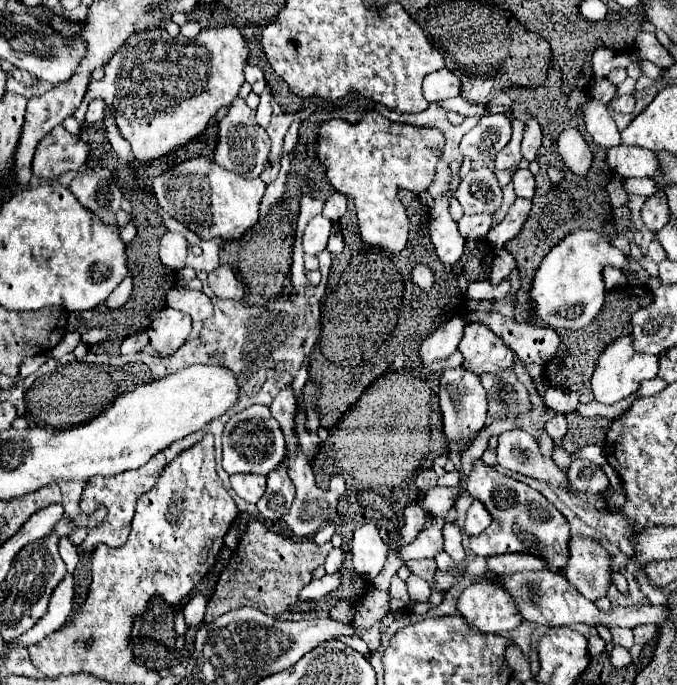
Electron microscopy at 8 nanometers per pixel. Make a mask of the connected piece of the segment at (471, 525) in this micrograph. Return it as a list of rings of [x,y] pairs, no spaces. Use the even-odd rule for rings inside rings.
[[[474,500],[472,506],[468,508],[468,514],[466,514],[464,532],[468,536],[478,536],[482,530],[486,530],[486,526],[490,526],[490,522],[492,522],[492,516],[486,510],[486,506],[482,506],[482,502]]]

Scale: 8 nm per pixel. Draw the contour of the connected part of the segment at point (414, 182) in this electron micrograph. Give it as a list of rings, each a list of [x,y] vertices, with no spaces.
[[[370,110],[356,124],[350,124],[340,118],[320,124],[318,140],[316,140],[316,158],[324,164],[328,182],[334,186],[334,190],[346,192],[352,196],[356,204],[360,238],[366,248],[378,248],[378,250],[386,250],[386,254],[398,254],[406,246],[410,224],[408,224],[406,210],[398,200],[398,190],[414,186],[414,194],[426,192],[430,184],[436,180],[436,166],[440,162],[440,150],[444,150],[444,144],[446,144],[446,138],[442,130],[428,128],[428,126],[422,128],[422,126],[410,126],[410,124],[396,124],[384,118],[378,110]]]

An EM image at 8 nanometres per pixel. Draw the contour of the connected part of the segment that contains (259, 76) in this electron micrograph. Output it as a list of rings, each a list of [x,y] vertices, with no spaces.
[[[246,64],[244,66],[244,76],[246,76],[246,82],[254,84],[256,80],[264,80],[264,72],[260,66],[254,66],[254,64]]]

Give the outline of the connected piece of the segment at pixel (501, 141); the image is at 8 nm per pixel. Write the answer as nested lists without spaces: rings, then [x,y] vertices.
[[[504,114],[484,116],[460,142],[460,152],[468,160],[492,164],[498,150],[510,142],[510,120]]]

